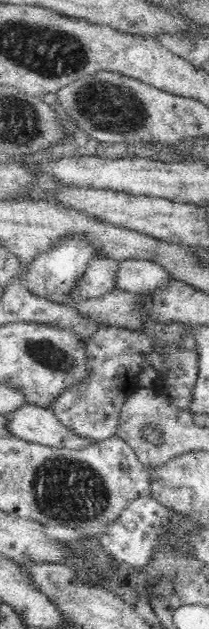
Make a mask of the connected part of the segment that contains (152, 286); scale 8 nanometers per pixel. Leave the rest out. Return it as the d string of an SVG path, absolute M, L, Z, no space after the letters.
M146 259L123 260L117 273L119 276L115 291L126 289L130 293L151 294L167 288L176 280L166 268Z

